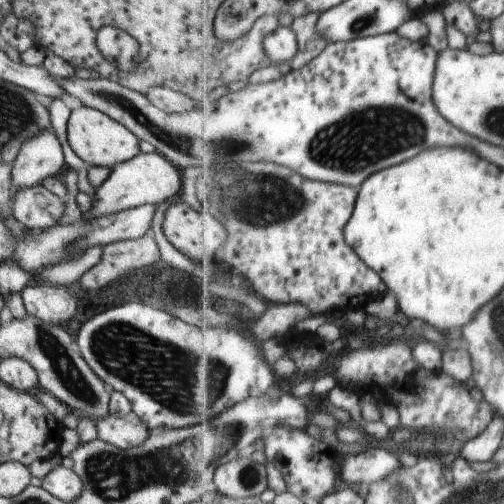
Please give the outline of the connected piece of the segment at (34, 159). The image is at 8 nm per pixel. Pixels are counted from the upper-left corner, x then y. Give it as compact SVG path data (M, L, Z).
M52 128L42 130L38 136L22 144L12 168L12 187L40 185L44 178L58 174L64 163L58 136L52 132Z

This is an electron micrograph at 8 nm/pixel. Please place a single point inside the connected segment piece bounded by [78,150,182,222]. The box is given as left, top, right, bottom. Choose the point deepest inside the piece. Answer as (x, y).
(147, 178)

